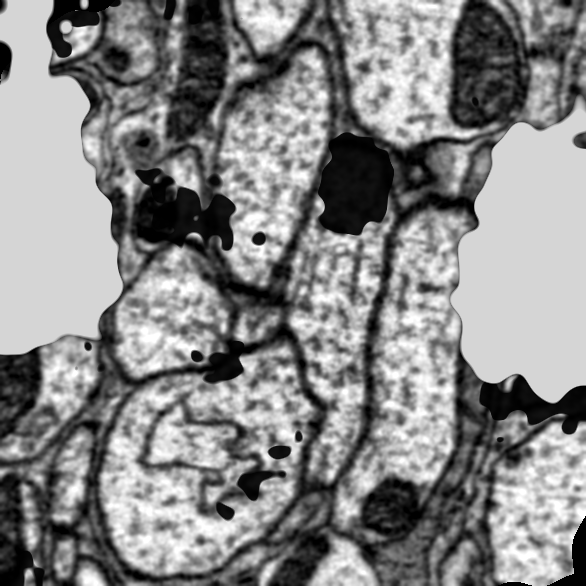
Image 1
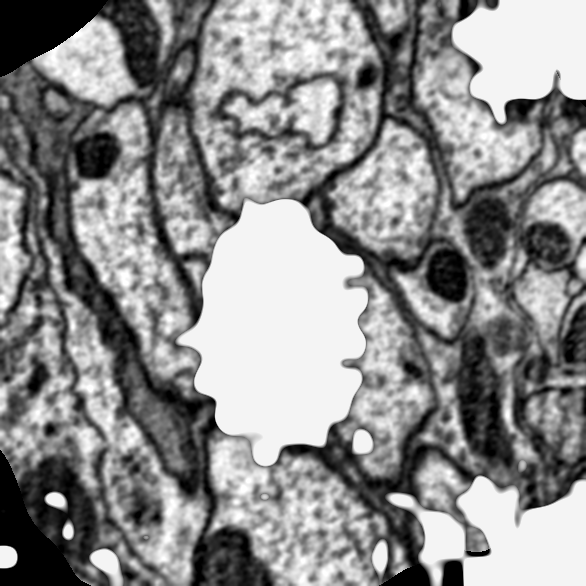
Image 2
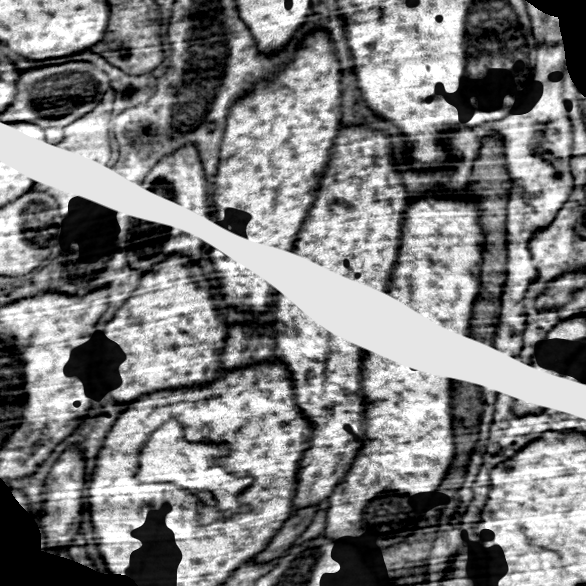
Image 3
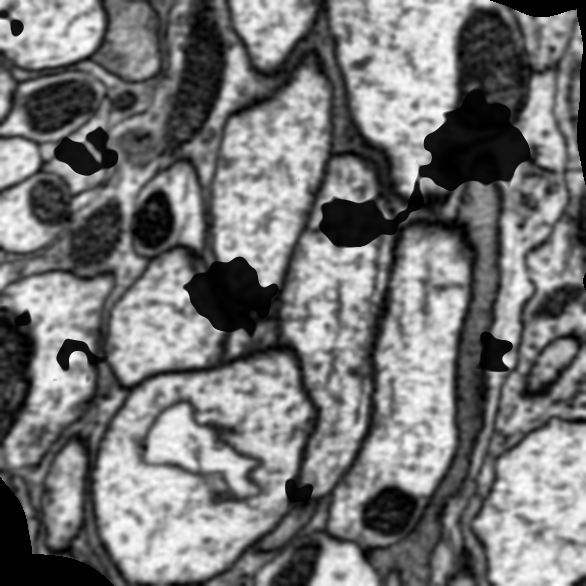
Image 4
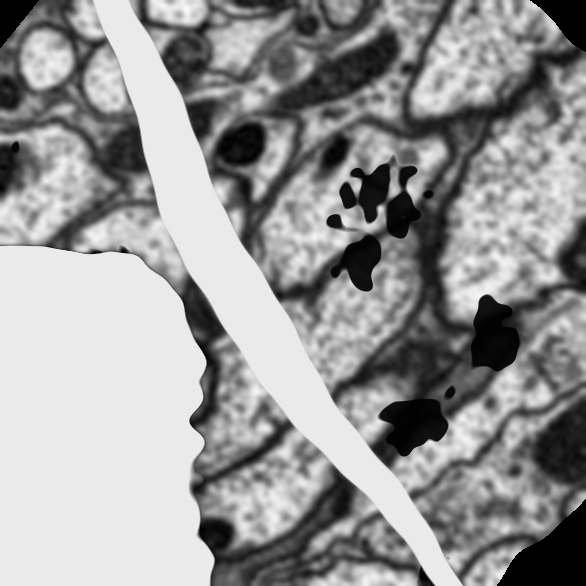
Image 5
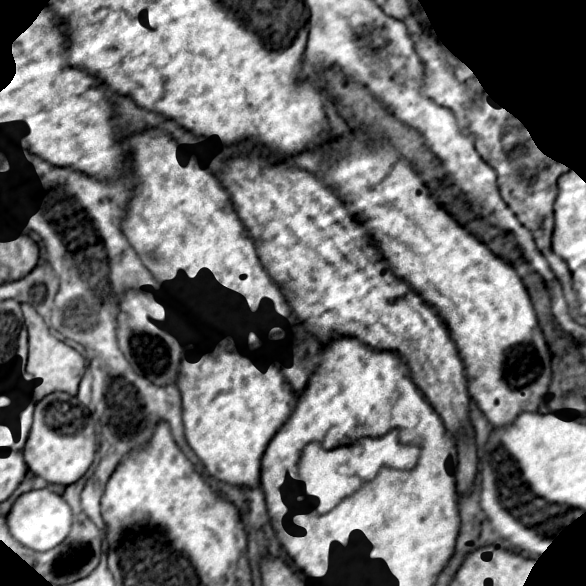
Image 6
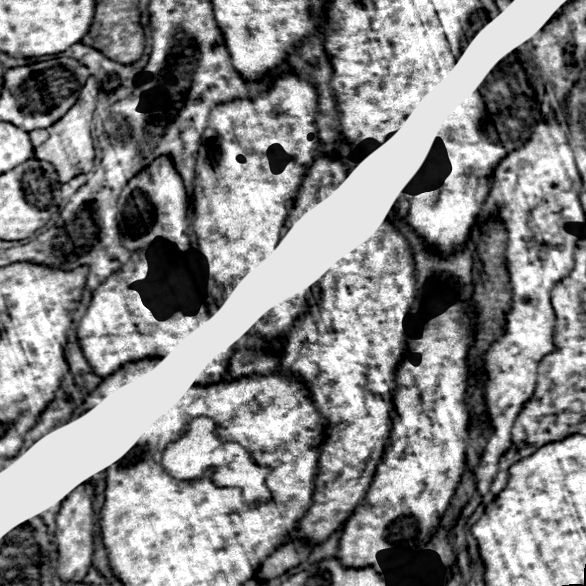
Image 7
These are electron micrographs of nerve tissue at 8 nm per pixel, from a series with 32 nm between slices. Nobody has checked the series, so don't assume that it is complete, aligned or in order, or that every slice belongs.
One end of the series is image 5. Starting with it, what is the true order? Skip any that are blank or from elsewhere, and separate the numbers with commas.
5, 7, 2, 6, 4, 3, 1

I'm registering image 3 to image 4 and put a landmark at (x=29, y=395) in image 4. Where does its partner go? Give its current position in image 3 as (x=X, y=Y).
(x=21, y=414)

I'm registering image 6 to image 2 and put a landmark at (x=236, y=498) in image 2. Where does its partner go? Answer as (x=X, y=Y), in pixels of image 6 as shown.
(x=286, y=80)

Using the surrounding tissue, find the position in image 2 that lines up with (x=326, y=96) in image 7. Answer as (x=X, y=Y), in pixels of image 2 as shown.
(x=354, y=474)

